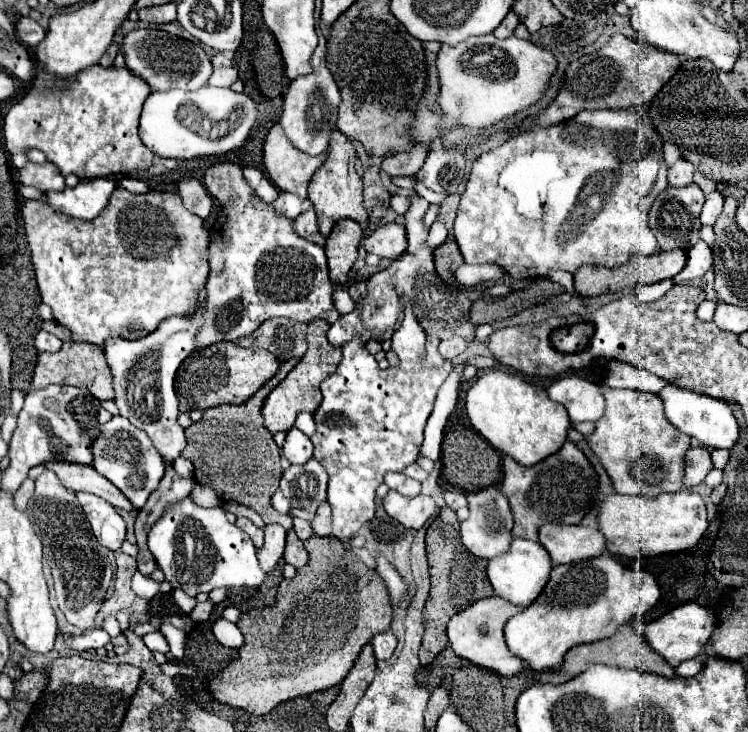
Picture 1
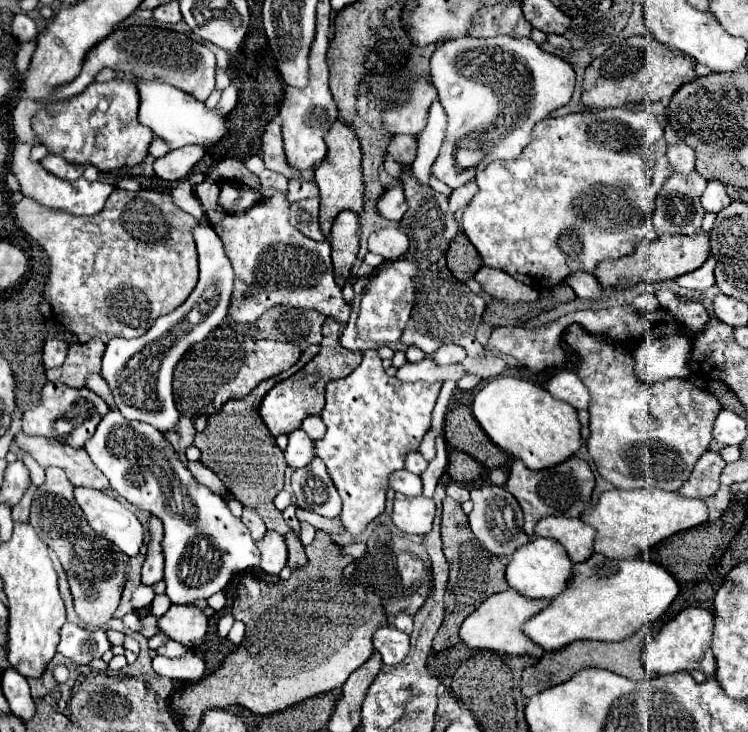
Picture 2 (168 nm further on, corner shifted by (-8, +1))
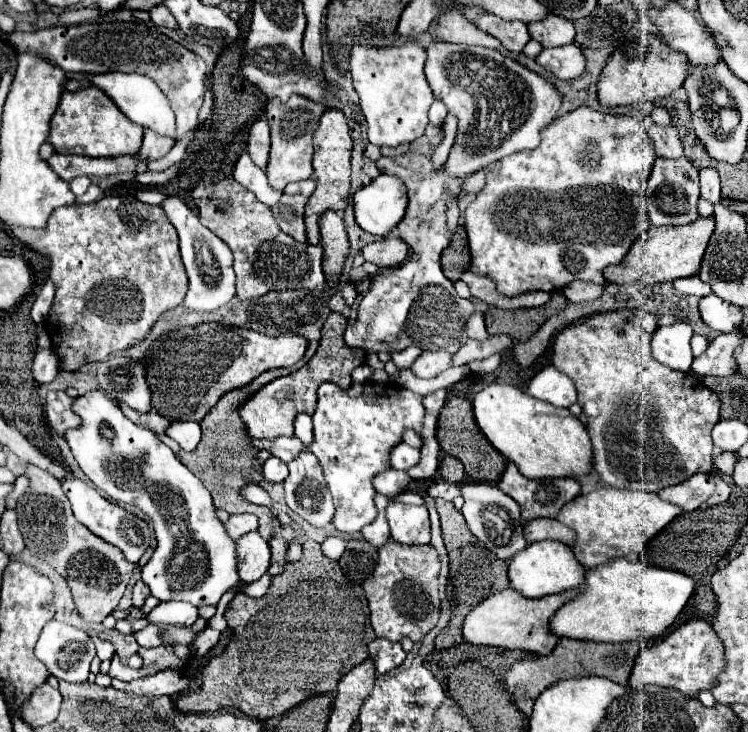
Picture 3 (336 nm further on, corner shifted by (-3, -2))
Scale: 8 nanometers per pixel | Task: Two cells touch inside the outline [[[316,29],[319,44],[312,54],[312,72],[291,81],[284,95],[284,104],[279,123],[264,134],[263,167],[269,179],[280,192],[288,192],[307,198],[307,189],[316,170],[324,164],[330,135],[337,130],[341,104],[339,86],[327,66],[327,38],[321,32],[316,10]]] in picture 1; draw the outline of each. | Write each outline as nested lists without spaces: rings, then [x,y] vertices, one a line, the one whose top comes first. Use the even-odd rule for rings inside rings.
[[[316,10],[315,24],[319,44],[312,54],[312,72],[291,81],[285,91],[279,124],[294,147],[309,156],[323,157],[327,155],[330,135],[333,130],[337,130],[341,93],[327,66],[327,38],[323,36],[320,29],[322,25],[321,21],[318,21],[318,10]]]
[[[279,123],[267,131],[263,142],[263,167],[280,192],[307,198],[307,189],[316,170],[324,164],[325,156],[309,156],[289,142]]]

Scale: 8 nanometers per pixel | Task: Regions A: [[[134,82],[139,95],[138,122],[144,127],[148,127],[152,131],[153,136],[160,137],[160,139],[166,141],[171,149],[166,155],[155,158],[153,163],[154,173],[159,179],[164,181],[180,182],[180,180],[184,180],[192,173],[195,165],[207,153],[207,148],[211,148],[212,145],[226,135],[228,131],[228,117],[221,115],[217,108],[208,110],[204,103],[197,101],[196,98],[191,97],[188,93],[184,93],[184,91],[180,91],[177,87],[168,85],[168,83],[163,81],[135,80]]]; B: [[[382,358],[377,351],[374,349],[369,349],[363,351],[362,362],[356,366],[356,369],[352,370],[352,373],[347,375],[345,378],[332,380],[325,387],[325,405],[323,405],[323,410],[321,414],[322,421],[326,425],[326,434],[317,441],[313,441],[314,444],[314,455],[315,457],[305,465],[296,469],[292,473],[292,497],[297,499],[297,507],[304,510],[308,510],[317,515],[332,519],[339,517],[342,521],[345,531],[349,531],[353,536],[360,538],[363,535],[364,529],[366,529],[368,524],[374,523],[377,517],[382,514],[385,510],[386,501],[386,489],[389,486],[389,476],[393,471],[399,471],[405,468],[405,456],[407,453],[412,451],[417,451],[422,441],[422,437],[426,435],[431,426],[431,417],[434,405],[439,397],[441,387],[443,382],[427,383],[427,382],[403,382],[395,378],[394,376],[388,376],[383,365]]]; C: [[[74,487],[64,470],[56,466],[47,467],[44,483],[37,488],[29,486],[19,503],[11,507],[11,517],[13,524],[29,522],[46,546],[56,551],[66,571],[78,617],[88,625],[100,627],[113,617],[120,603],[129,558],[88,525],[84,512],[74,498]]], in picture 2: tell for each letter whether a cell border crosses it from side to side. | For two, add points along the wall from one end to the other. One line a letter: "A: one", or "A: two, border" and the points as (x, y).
A: two, border (206, 148), (198, 144), (186, 144), (171, 150)
B: two, border (315, 456), (323, 463), (339, 495), (342, 503), (339, 516)
C: two, border (37, 488), (30, 501), (29, 521)

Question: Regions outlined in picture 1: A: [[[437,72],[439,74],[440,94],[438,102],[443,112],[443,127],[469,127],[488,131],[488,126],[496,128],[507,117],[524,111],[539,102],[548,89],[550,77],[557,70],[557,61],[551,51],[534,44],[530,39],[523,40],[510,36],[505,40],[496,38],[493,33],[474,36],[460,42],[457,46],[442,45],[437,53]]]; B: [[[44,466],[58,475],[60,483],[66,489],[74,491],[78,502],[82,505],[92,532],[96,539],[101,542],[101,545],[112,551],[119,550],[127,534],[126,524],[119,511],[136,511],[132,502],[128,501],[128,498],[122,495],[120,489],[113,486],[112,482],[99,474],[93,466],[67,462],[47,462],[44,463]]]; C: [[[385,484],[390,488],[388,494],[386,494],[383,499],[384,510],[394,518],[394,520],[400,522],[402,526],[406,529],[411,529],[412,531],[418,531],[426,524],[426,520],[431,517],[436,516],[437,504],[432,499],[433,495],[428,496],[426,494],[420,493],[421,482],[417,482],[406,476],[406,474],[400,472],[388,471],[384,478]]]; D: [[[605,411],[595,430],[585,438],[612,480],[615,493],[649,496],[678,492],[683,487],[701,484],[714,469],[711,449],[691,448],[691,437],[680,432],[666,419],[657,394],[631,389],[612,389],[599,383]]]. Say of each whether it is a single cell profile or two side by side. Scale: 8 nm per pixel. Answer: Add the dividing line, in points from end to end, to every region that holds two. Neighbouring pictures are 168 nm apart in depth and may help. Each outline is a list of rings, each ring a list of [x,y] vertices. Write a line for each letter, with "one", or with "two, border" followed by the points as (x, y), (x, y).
A: one
B: two, border (74, 492), (87, 491), (99, 495), (118, 511)
C: two, border (390, 490), (395, 490), (407, 496), (420, 493)
D: two, border (690, 447), (683, 457), (683, 486)

